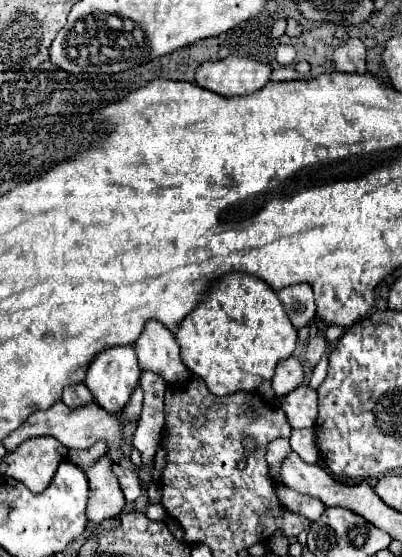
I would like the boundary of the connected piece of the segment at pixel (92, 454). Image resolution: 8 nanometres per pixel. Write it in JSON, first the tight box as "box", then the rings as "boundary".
{"box":[68,445,108,471],"boundary":[[[94,445],[94,449],[86,449],[86,451],[78,451],[78,449],[70,449],[68,451],[68,459],[78,465],[82,471],[88,471],[90,467],[96,465],[96,461],[100,457],[104,457],[108,451],[108,447],[104,445]]]}

